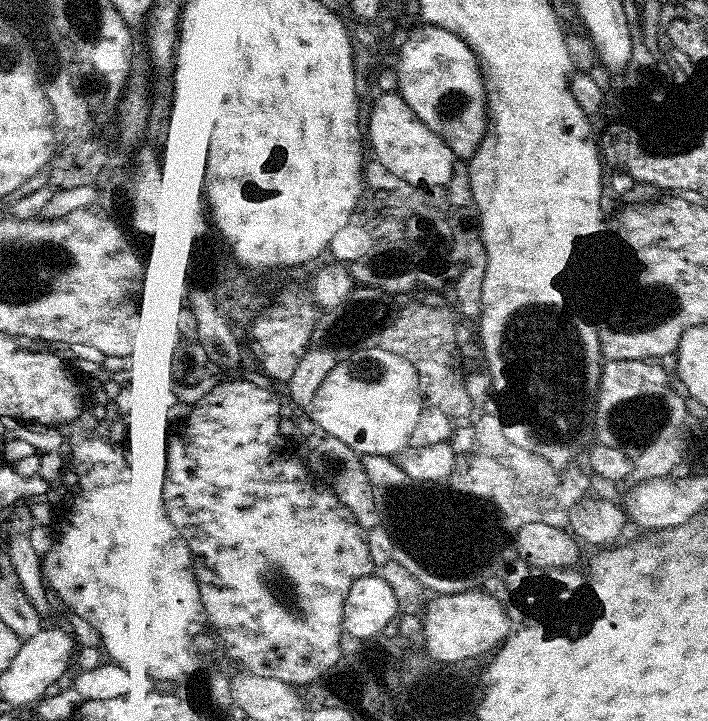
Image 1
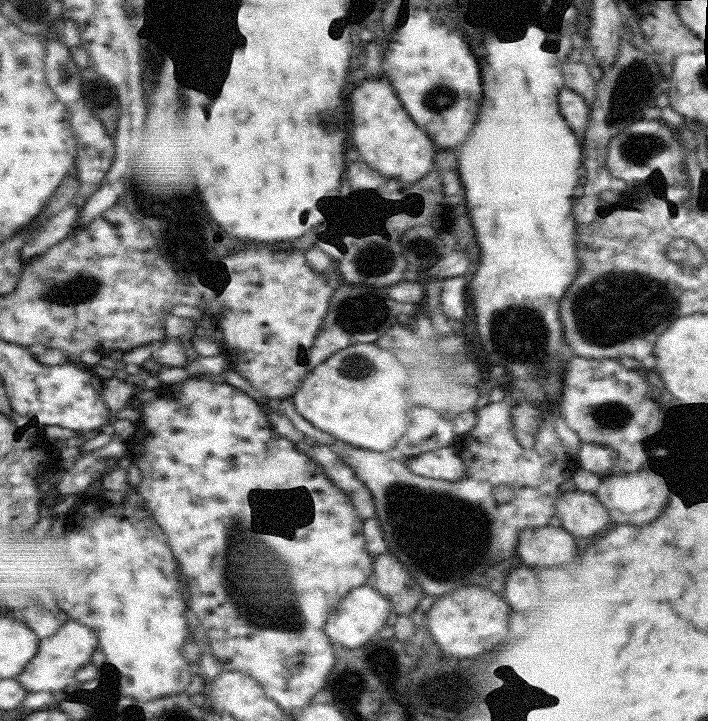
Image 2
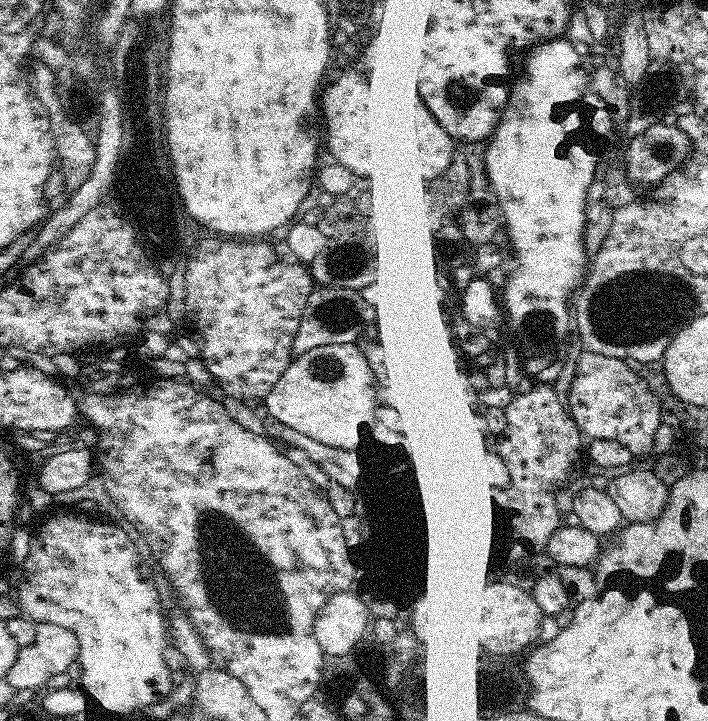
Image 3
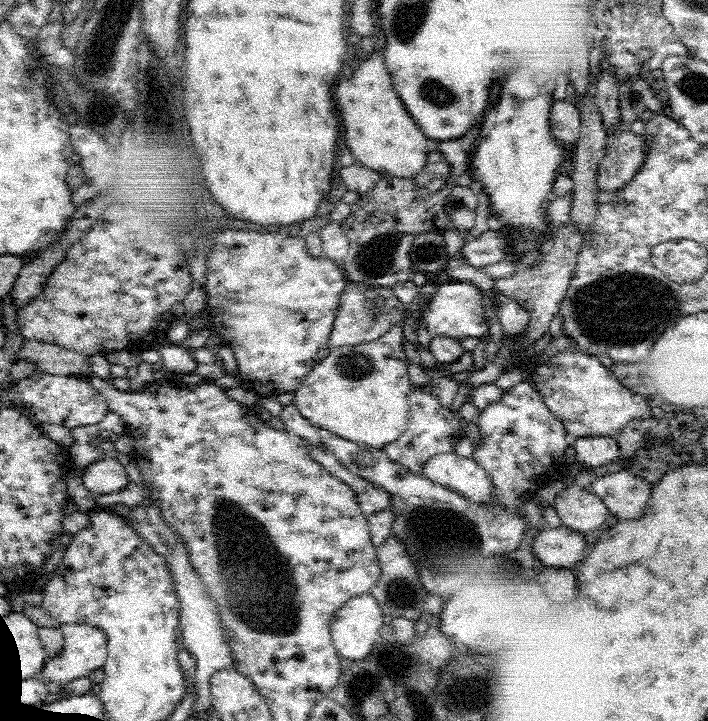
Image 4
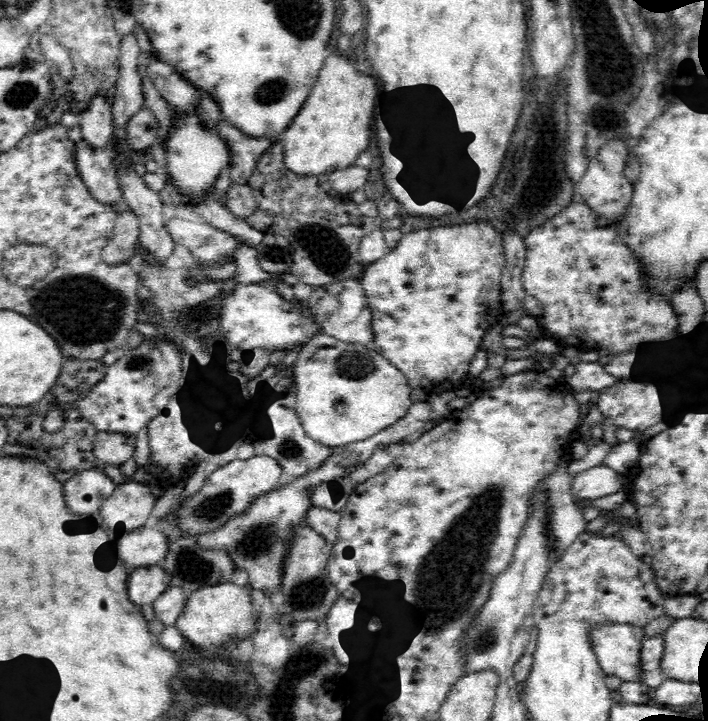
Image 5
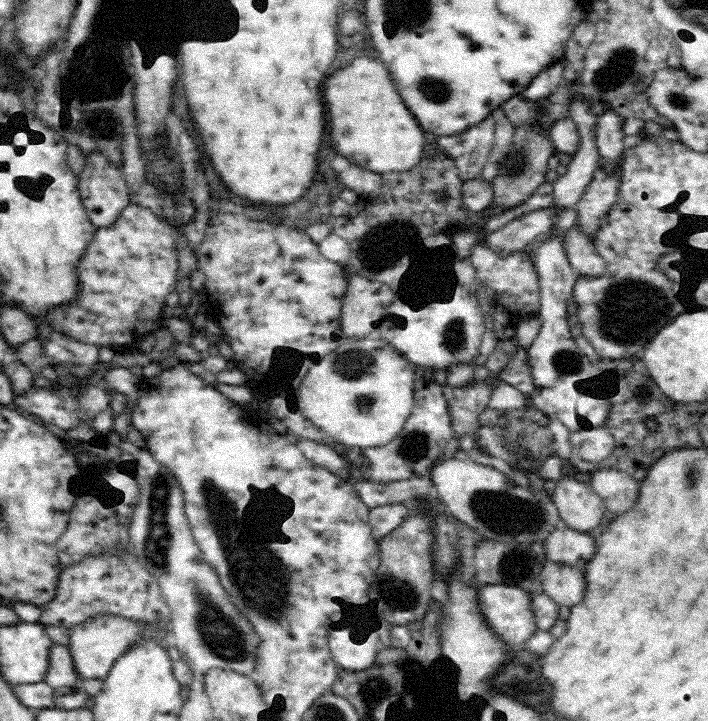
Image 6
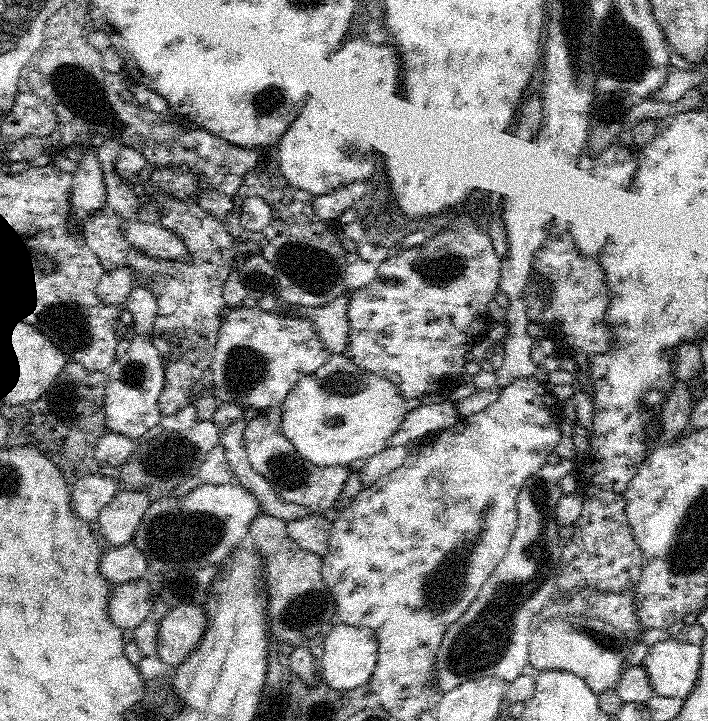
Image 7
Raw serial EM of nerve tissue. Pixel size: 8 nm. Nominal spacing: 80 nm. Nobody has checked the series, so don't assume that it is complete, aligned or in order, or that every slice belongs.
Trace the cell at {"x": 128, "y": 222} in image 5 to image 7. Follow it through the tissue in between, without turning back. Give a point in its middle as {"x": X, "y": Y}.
{"x": 113, "y": 290}

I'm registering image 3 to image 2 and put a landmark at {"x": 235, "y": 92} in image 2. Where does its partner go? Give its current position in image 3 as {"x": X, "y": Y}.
{"x": 216, "y": 93}

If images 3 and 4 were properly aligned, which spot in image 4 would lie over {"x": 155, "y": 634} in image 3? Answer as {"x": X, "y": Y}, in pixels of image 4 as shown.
{"x": 174, "y": 633}

